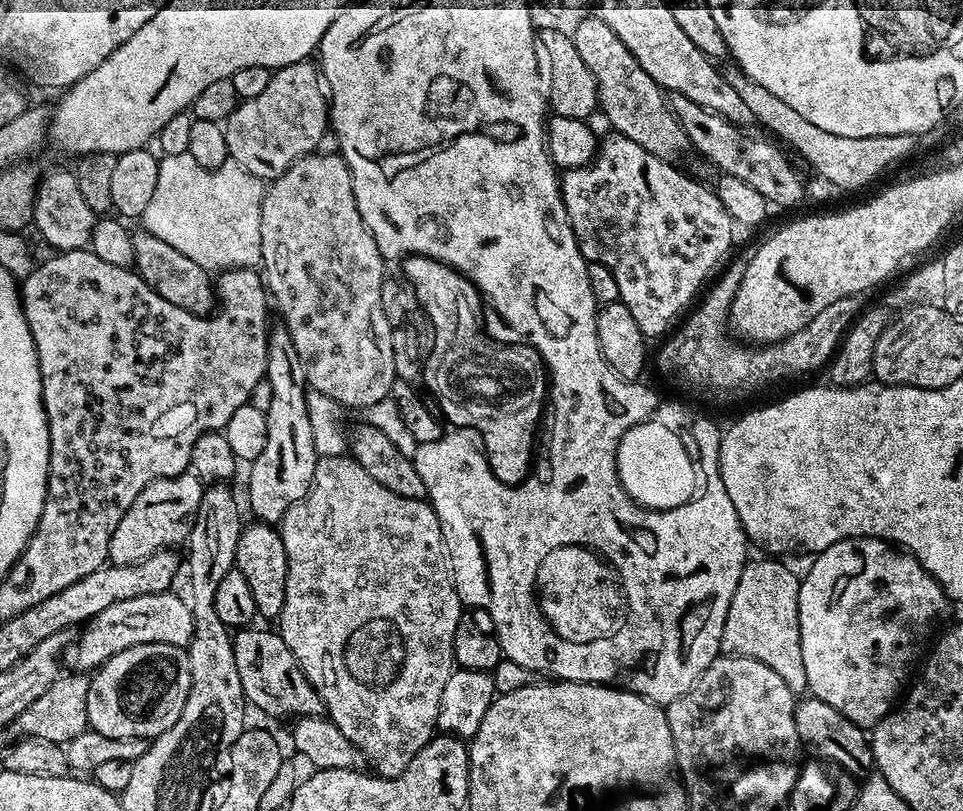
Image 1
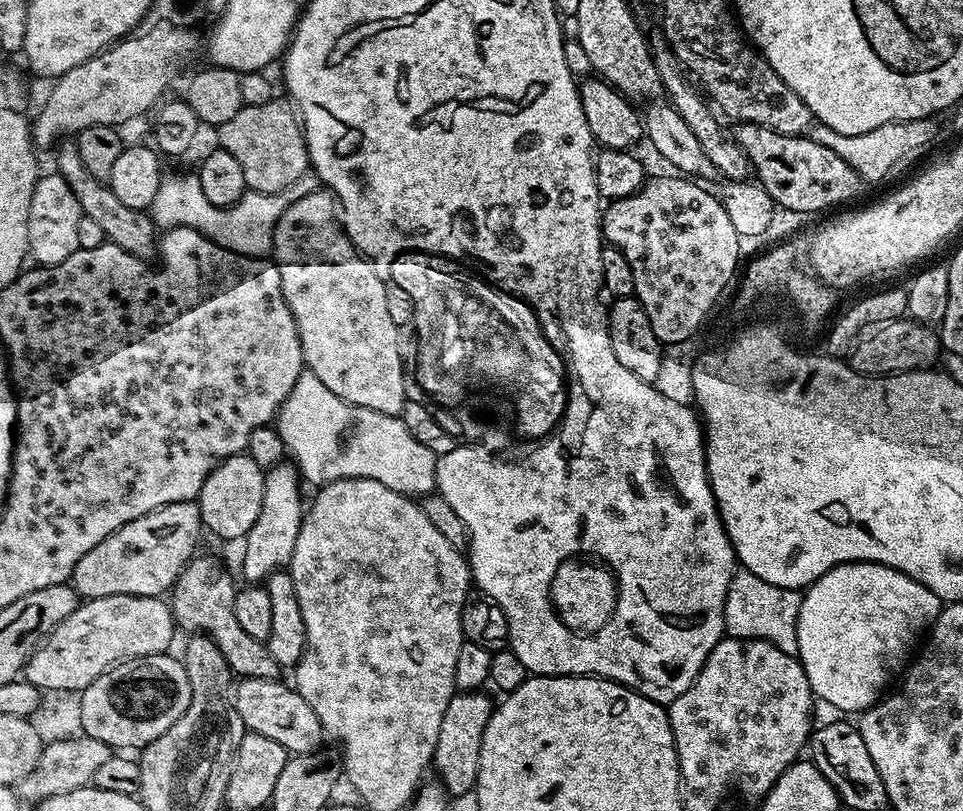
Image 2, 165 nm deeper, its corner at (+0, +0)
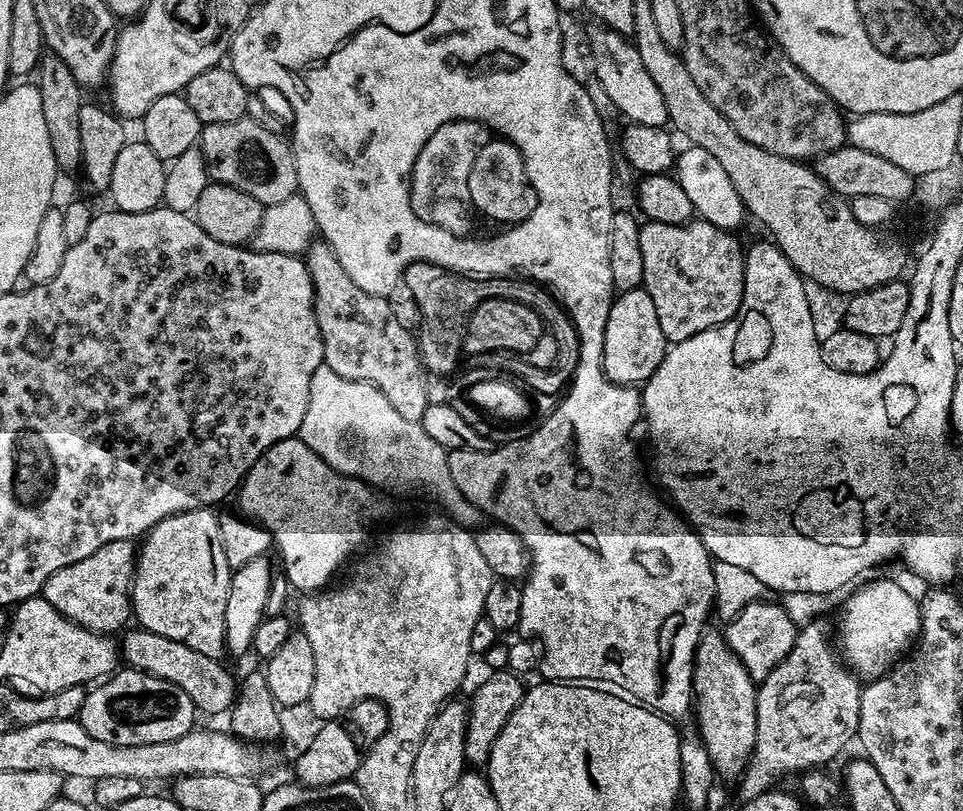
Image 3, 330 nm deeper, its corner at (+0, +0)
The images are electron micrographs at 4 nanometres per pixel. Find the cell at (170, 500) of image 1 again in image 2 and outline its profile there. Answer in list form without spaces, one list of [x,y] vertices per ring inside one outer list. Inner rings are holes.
[[[191,500],[182,502],[170,502],[158,510],[150,510],[142,514],[142,518],[134,518],[134,522],[126,522],[114,534],[110,534],[94,550],[78,561],[72,571],[72,589],[84,600],[94,598],[106,598],[107,596],[158,596],[163,597],[171,593],[176,580],[182,574],[182,570],[197,555],[196,543],[200,540],[202,525],[200,522],[200,505]]]

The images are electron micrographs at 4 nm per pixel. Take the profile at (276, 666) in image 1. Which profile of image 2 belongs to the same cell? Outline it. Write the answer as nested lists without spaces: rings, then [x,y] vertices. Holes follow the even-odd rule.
[[[197,554],[182,570],[170,593],[172,616],[176,620],[177,629],[188,634],[207,634],[222,650],[229,668],[237,677],[266,678],[275,680],[281,675],[282,669],[274,658],[270,658],[270,650],[265,641],[250,638],[242,626],[238,626],[238,618],[234,618],[234,598],[237,585],[232,585],[230,577],[216,560]]]

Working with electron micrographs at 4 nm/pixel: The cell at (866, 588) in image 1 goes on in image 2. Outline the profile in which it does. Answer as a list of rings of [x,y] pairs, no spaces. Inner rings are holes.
[[[858,560],[855,564],[839,564],[822,574],[803,593],[797,620],[798,659],[806,670],[813,697],[825,700],[840,712],[860,714],[872,707],[885,695],[884,687],[905,671],[918,641],[936,623],[941,607],[942,601],[929,588],[885,564]]]

